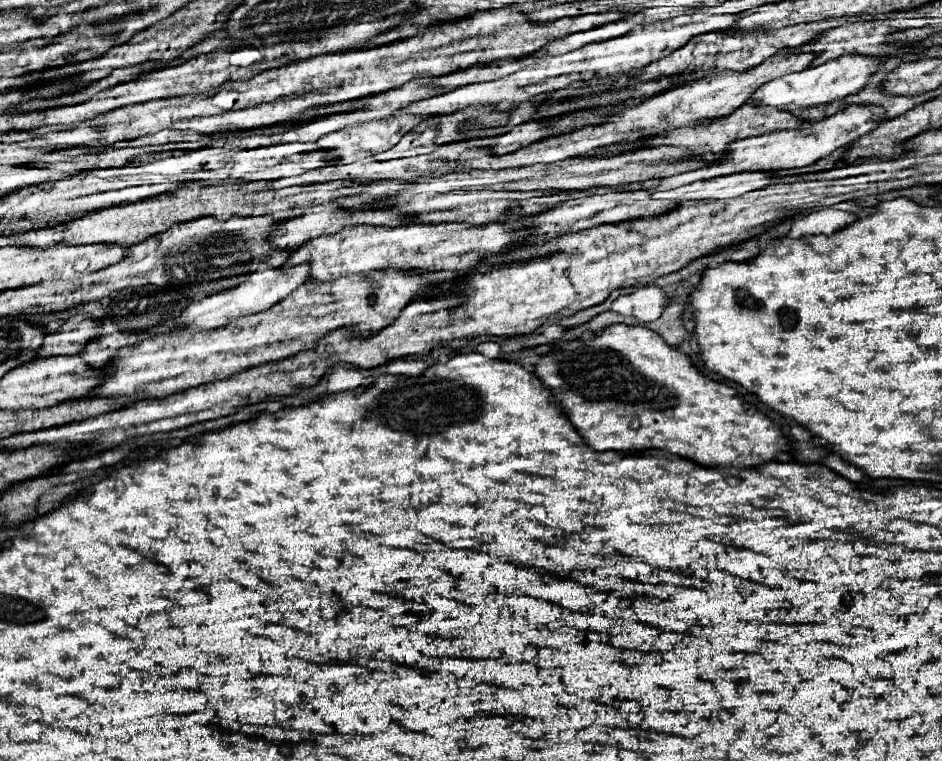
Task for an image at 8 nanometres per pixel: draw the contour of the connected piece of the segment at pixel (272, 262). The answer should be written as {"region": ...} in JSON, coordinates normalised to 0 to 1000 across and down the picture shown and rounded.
{"region":[[[288,326],[288,330],[289,330],[289,334],[285,339],[285,347],[290,352],[299,351],[300,347],[303,347],[303,344],[306,342],[307,334],[309,334],[307,329],[294,329],[294,327]]]}

